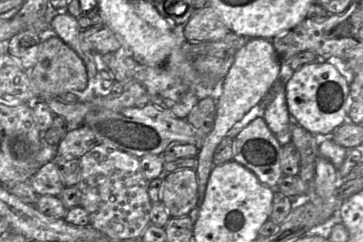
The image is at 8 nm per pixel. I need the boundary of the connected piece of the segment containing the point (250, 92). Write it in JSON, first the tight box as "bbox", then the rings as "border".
{"bbox":[190,38,281,222],"border":[[[251,38],[235,55],[234,63],[229,69],[222,83],[221,95],[217,99],[214,127],[203,141],[203,145],[197,156],[198,199],[195,207],[190,211],[192,222],[198,218],[200,206],[204,200],[208,179],[213,164],[214,152],[231,127],[255,106],[261,106],[261,102],[272,91],[280,79],[281,61],[272,45],[272,40],[265,38]]]}

